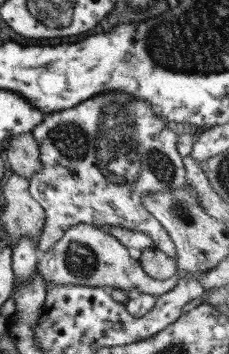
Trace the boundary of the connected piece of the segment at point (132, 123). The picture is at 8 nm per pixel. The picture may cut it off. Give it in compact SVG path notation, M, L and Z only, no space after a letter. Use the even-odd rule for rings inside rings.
M104 91L102 94L94 95L72 108L46 113L44 117L42 117L42 121L31 130L31 135L38 144L38 160L41 165L41 170L37 174L34 174L29 180L29 196L43 209L45 215L44 227L42 228L42 233L37 245L39 253L50 250L70 226L88 224L100 228L114 226L146 234L153 241L154 249L162 251L166 256L176 258L176 249L174 249L172 240L168 237L164 228L141 204L142 197L155 194L157 191L184 189L185 186L187 186L183 161L176 150L177 134L168 129L164 119L160 119L158 115L154 115L154 111L150 109L150 103L148 103L148 101L144 101L144 99L140 99L140 97L127 96L124 92Z

